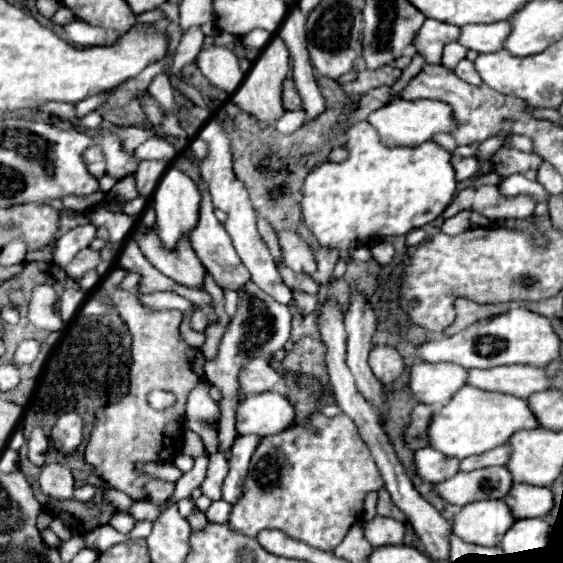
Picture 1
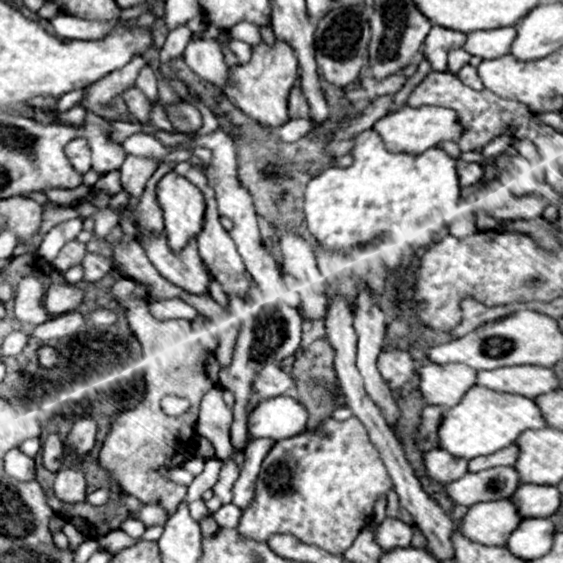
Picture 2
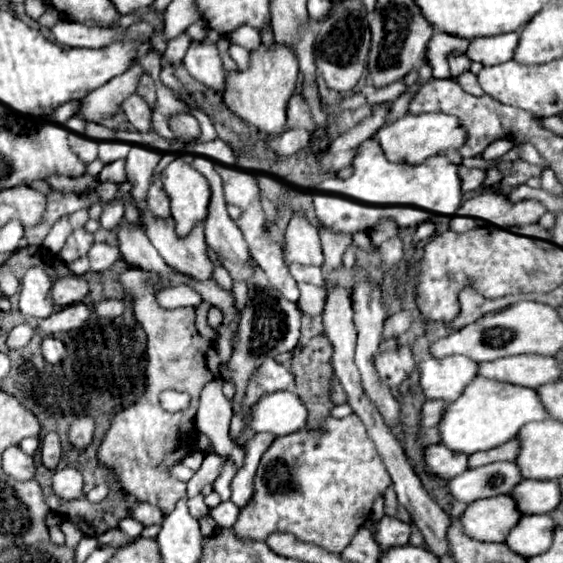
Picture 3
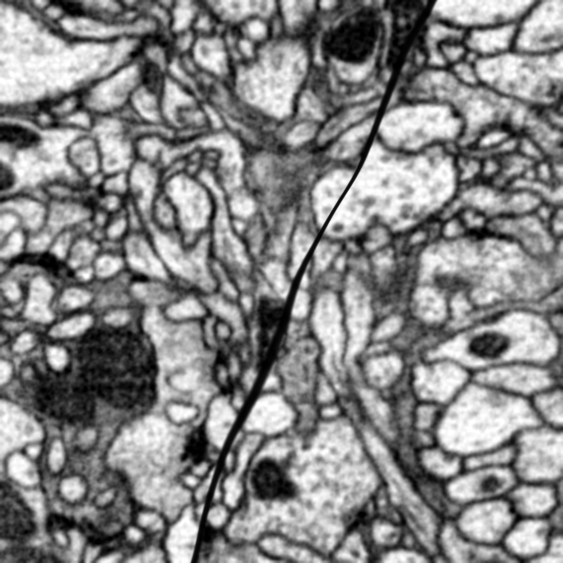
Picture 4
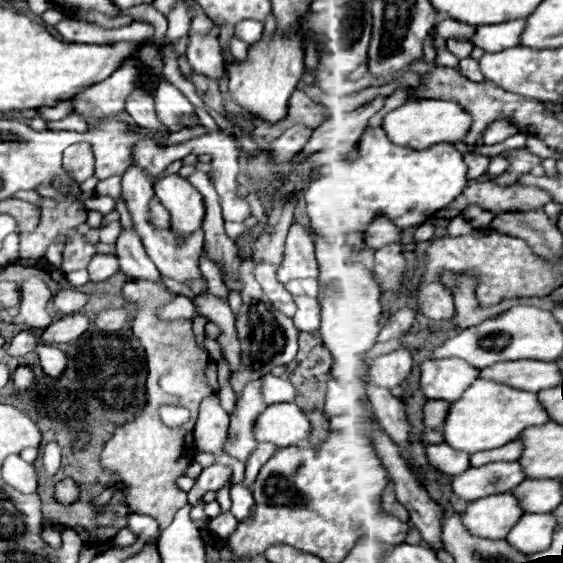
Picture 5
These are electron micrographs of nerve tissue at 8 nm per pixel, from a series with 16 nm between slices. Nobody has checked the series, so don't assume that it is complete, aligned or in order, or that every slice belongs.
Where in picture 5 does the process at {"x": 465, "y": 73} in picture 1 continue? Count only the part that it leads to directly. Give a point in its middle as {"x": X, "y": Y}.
{"x": 469, "y": 67}

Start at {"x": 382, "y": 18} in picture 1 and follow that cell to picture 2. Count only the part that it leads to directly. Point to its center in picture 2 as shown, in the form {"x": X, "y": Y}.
{"x": 398, "y": 30}

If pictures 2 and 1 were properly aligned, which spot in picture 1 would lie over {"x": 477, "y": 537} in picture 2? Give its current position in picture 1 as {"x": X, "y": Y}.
{"x": 471, "y": 537}

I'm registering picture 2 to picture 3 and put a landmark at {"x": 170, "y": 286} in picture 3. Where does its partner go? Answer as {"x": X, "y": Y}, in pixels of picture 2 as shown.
{"x": 164, "y": 297}

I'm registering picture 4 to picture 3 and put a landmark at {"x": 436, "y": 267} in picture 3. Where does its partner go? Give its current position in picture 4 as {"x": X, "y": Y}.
{"x": 427, "y": 274}

